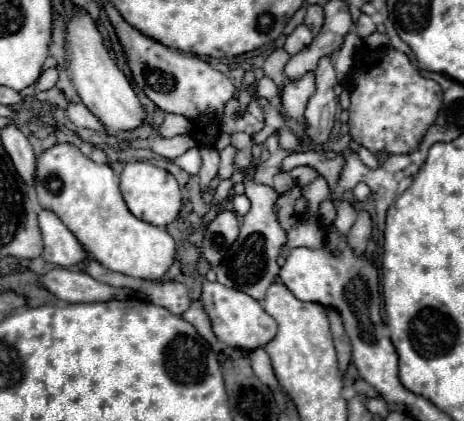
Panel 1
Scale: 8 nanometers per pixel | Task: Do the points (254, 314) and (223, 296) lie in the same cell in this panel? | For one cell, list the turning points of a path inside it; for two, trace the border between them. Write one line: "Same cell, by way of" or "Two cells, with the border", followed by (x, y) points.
Same cell, by way of (232, 297)

